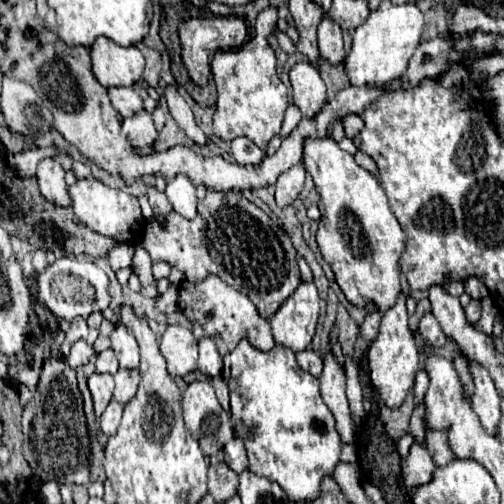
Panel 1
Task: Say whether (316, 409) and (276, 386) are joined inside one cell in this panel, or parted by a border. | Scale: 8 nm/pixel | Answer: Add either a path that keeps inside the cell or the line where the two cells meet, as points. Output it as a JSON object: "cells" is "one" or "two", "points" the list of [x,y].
{"cells":"one","points":[[297,412]]}

